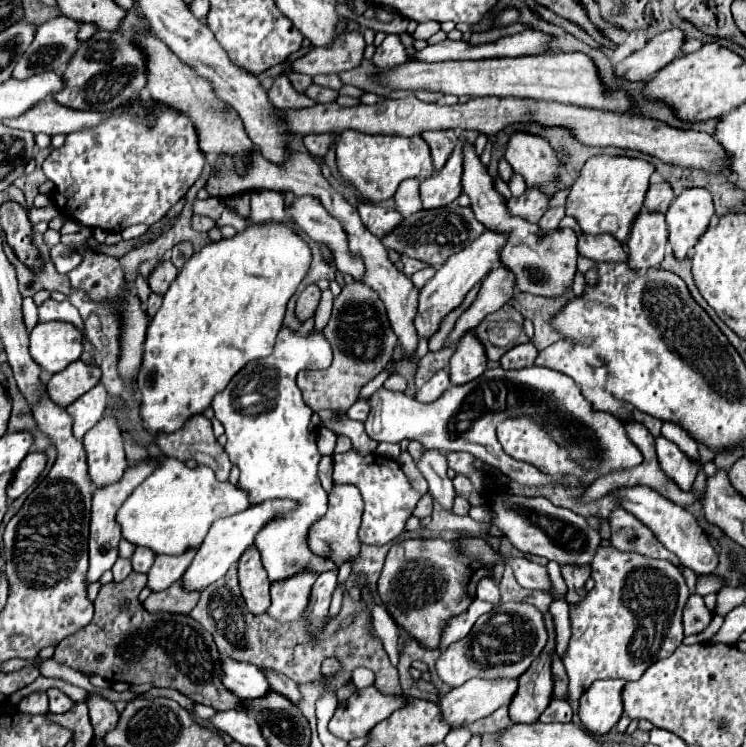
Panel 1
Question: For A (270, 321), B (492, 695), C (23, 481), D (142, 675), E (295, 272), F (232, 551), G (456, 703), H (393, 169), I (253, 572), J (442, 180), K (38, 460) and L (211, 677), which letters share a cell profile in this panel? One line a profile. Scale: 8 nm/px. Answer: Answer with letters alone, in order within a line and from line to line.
A E
B G
C K
D L
F
H
I
J

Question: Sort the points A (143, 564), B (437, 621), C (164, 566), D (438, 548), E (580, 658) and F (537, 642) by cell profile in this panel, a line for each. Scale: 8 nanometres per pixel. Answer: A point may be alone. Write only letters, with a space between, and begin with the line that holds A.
A
B D
C
E
F

